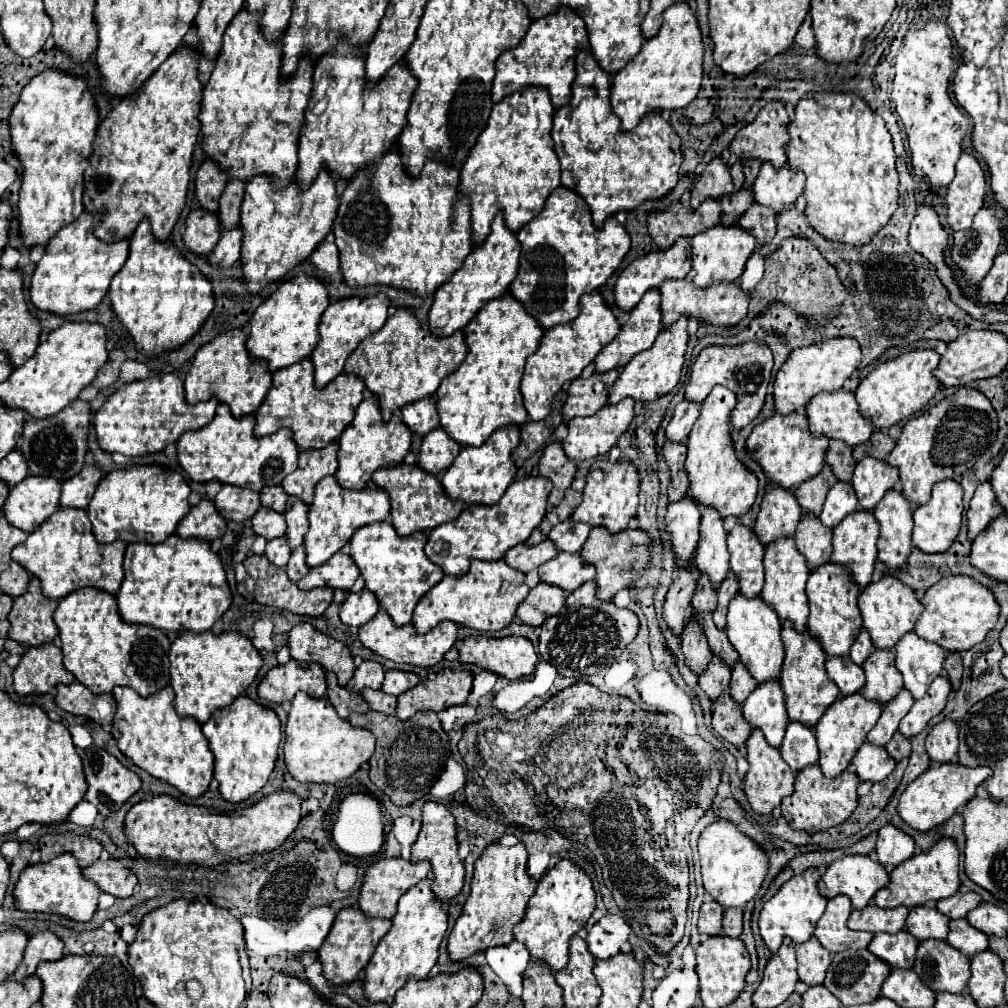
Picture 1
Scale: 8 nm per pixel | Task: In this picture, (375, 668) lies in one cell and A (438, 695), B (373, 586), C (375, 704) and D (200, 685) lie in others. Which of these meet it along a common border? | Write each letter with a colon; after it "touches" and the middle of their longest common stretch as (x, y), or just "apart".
A: apart
B: apart
C: touches (370, 688)
D: apart

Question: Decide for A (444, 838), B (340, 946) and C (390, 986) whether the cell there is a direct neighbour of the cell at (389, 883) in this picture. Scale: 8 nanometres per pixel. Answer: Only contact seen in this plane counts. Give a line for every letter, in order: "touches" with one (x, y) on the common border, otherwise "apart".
A: touches (423, 861)
B: touches (371, 917)
C: touches (404, 893)

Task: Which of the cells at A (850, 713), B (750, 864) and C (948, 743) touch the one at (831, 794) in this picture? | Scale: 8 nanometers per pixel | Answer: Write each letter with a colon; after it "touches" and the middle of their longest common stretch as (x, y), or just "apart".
A: touches (830, 777)
B: apart
C: apart

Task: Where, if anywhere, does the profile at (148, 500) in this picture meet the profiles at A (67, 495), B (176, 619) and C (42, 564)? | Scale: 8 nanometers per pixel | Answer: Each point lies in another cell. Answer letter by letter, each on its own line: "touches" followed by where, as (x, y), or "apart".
A: touches (93, 493)
B: touches (150, 543)
C: touches (96, 538)

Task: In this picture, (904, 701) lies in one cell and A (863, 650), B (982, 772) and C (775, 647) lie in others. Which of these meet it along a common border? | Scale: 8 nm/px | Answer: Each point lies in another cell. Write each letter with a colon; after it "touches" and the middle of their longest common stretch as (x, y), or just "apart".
A: apart
B: apart
C: apart

